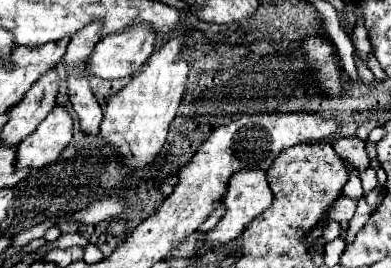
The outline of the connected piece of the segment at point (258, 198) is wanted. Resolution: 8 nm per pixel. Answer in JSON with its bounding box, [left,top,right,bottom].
[203,170,271,250]

